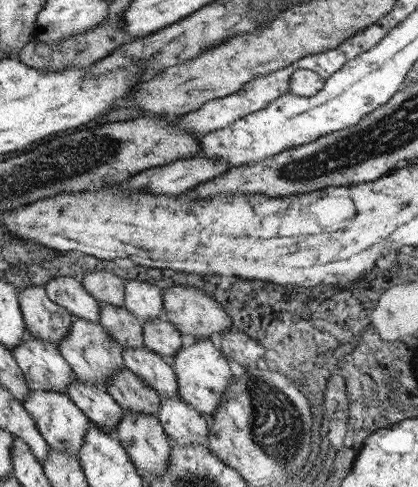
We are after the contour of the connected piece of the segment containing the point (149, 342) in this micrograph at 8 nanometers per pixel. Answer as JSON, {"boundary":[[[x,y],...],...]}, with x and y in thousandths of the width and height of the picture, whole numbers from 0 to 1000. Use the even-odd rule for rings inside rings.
{"boundary":[[[397,651],[354,655],[354,659],[340,659],[335,667],[344,680],[344,713],[378,725],[392,741],[402,741],[402,749],[416,749],[411,737],[435,717],[435,704],[431,704],[435,684]]]}

